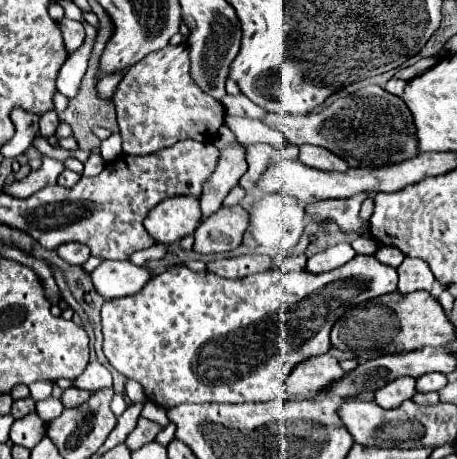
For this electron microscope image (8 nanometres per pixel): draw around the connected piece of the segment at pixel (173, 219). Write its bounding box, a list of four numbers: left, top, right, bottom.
[143,197,201,243]

